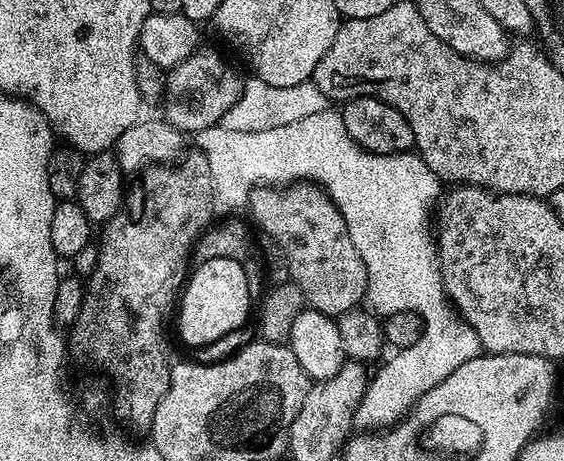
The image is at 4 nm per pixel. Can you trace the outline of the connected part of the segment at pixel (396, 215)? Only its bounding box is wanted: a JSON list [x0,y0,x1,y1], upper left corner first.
[196,110,466,434]

